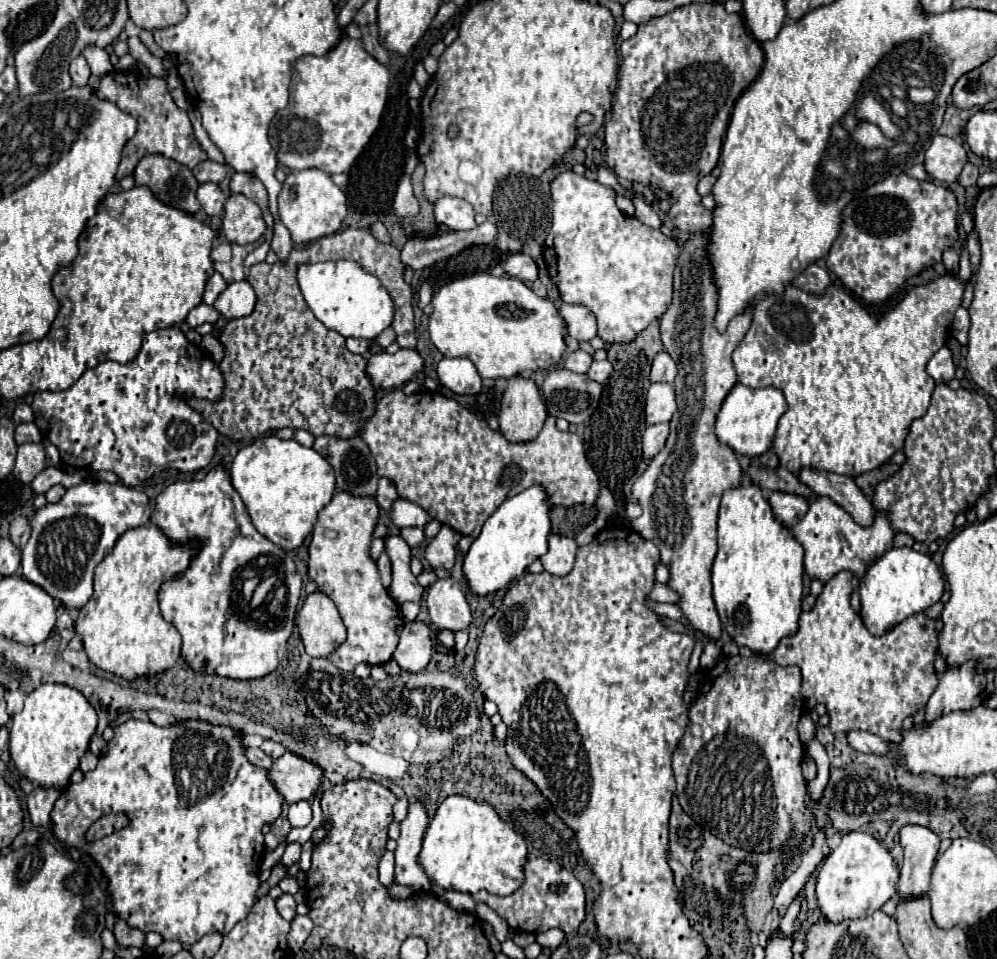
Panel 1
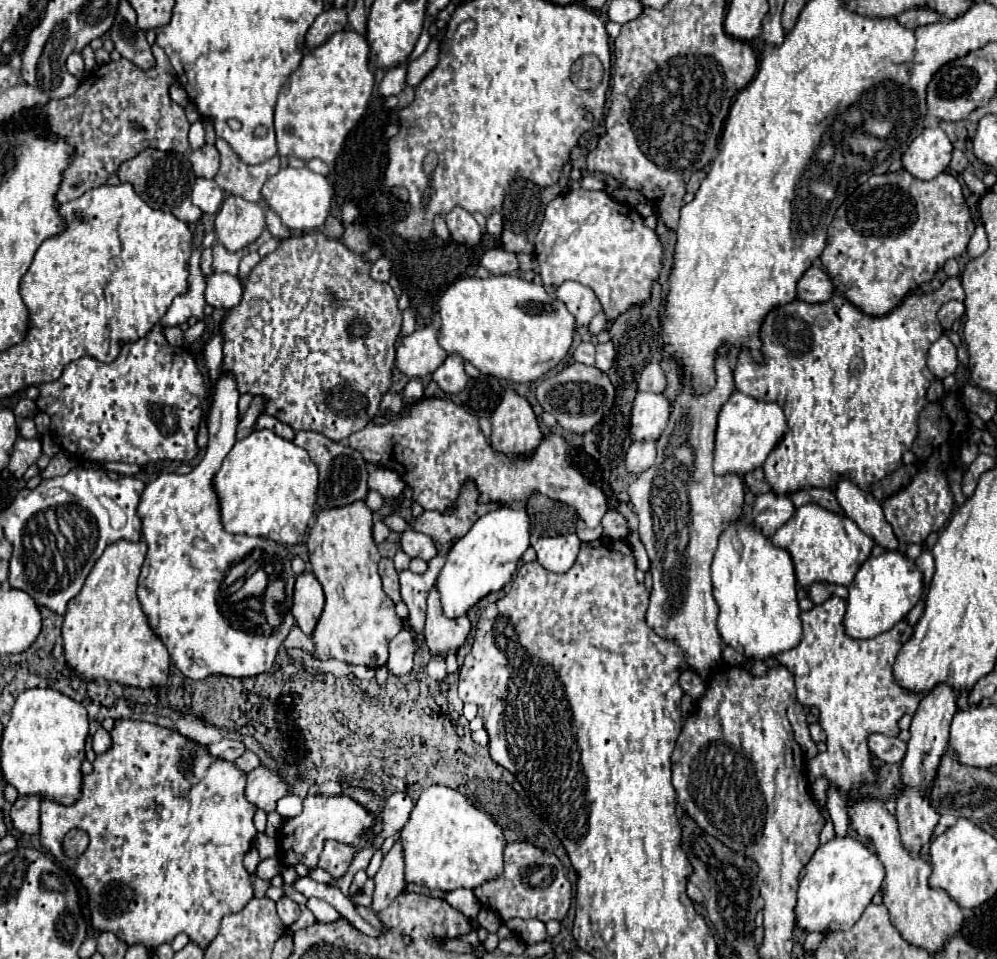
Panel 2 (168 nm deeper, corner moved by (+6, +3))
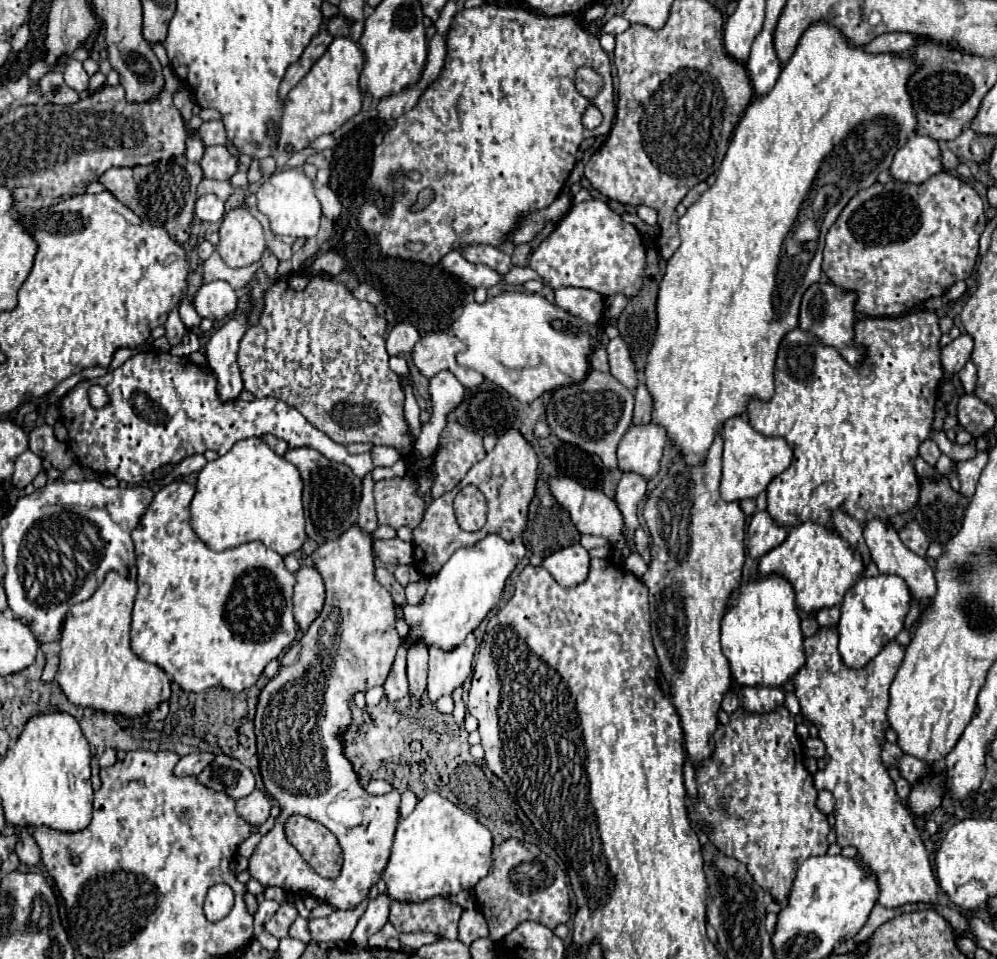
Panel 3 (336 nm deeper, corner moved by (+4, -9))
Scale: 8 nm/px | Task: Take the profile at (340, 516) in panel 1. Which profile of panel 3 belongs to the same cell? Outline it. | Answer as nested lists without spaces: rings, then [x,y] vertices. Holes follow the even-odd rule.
[[[359,525],[349,527],[339,539],[319,545],[311,553],[311,559],[315,563],[315,569],[321,573],[327,589],[325,607],[321,615],[305,631],[303,639],[289,647],[289,651],[281,659],[279,675],[265,685],[257,703],[255,735],[259,767],[267,793],[279,801],[283,813],[281,817],[277,817],[275,827],[261,839],[255,855],[249,859],[249,873],[253,879],[259,879],[265,887],[277,885],[285,893],[293,895],[321,895],[323,901],[333,905],[335,909],[351,909],[367,897],[371,885],[377,883],[379,875],[387,865],[395,827],[399,821],[401,795],[397,791],[379,797],[367,795],[359,785],[359,777],[353,773],[351,763],[343,757],[339,737],[351,723],[349,701],[353,699],[353,693],[367,691],[375,685],[383,685],[391,671],[395,651],[399,647],[399,635],[395,629],[397,611],[391,593],[375,579],[373,541],[371,535],[365,533]],[[295,813],[307,815],[309,819],[325,825],[339,839],[345,863],[337,879],[323,879],[319,873],[315,873],[313,867],[287,841],[283,825]]]

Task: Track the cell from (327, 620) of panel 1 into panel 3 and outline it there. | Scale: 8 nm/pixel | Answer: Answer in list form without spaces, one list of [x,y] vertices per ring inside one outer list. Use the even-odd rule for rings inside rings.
[[[301,567],[297,573],[297,585],[293,595],[293,613],[295,621],[301,631],[307,631],[307,627],[319,617],[325,601],[325,589],[321,575],[315,567]]]

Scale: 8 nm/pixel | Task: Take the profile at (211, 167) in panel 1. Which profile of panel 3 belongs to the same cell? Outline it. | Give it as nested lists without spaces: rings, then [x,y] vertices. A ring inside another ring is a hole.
[[[207,147],[201,159],[201,169],[205,179],[231,179],[237,171],[235,157],[229,155],[227,147]]]

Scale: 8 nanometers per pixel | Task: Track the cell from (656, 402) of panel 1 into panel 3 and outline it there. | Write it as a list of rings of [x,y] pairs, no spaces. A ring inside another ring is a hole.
[[[633,423],[623,435],[617,459],[621,471],[633,471],[651,479],[659,471],[659,461],[667,443],[667,431],[659,423]]]

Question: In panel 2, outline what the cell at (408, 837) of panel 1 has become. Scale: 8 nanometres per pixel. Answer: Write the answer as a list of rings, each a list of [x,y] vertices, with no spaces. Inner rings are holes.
[[[395,841],[393,849],[385,855],[381,869],[375,875],[375,891],[371,909],[375,913],[383,911],[393,903],[393,899],[405,891],[405,879],[403,879],[403,855],[401,855],[401,843]]]

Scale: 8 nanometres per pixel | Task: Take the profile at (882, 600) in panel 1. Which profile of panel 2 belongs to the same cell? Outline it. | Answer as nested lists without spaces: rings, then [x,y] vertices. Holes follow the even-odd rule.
[[[885,551],[879,557],[869,557],[851,581],[847,611],[843,617],[845,633],[853,639],[873,639],[893,625],[897,625],[911,607],[923,595],[923,575],[917,571],[915,563],[909,561],[903,553]]]

